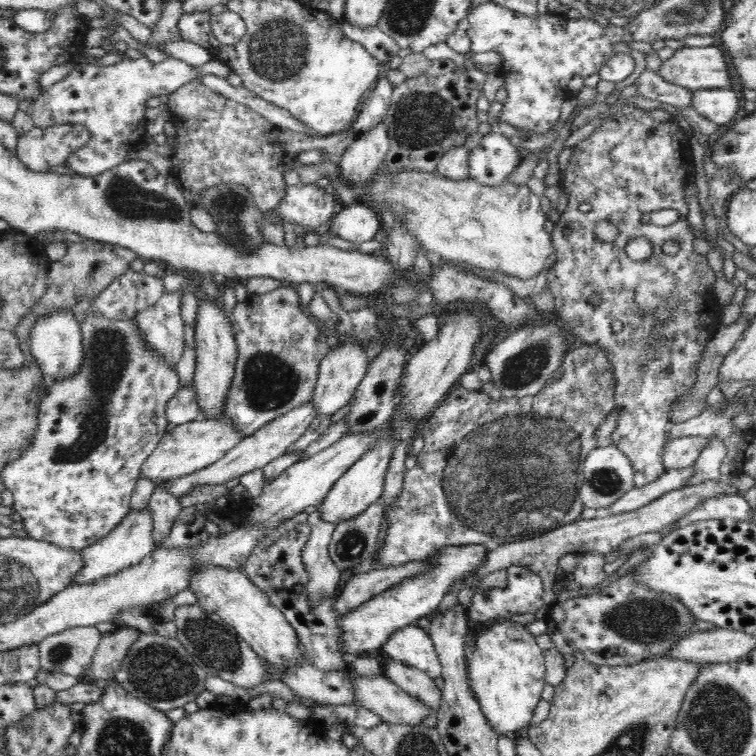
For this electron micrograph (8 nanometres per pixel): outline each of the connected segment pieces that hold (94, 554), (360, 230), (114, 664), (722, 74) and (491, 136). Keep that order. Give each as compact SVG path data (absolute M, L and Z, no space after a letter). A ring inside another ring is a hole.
M128 508L128 514L124 514L116 528L103 536L103 538L93 546L84 548L80 554L82 558L82 568L72 576L70 585L83 585L97 583L100 579L113 575L121 569L130 568L136 563L142 562L146 556L152 554L156 549L153 538L153 510L146 508Z
M361 201L344 207L328 224L331 236L361 243L374 239L381 229L380 215Z
M130 627L102 633L98 648L81 676L92 684L95 684L97 680L114 679L128 650L130 650L130 644L136 642L139 633L138 629Z
M716 46L682 47L656 71L665 82L685 89L730 88L724 54Z
M488 133L470 153L470 178L480 184L502 184L523 160L518 155L515 140L502 133Z

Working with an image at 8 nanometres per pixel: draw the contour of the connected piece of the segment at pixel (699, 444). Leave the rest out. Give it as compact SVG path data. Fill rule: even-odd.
M686 437L667 440L664 448L664 465L666 471L682 472L686 468L693 468L701 451L705 448L705 437Z

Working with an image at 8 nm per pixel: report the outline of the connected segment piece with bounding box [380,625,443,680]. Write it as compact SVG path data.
M416 625L396 630L384 643L380 655L416 667L432 680L443 675L443 668L430 635Z

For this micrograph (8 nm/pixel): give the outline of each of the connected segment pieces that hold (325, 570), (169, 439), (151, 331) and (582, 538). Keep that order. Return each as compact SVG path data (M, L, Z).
M318 511L308 517L310 536L303 549L302 561L308 572L306 601L308 605L330 598L340 580L341 571L330 559L329 545L335 526L320 519Z
M220 418L200 419L177 425L171 432L165 434L156 450L152 452L147 462L144 462L141 476L156 482L184 478L188 474L194 474L212 466L214 462L223 458L228 450L238 446L244 438L246 434L238 431L230 420Z
M165 291L152 306L138 311L135 316L145 341L172 366L179 362L186 345L185 322L180 315L182 294L183 291Z
M706 481L700 486L692 486L692 488L682 488L668 492L666 495L652 500L650 504L646 504L646 506L629 513L610 515L604 518L579 518L578 521L559 526L531 540L524 542L515 541L512 544L500 545L500 548L497 550L490 551L488 558L486 558L486 563L479 566L476 572L471 577L468 577L468 584L474 582L476 578L481 579L486 574L494 572L494 570L507 569L508 566L512 565L525 566L542 577L545 590L548 593L550 601L552 601L555 598L553 591L554 578L562 556L566 556L566 554L578 554L580 556L600 554L604 556L617 550L622 542L638 536L638 534L658 532L658 530L667 528L672 522L680 520L682 516L685 517L693 508L698 507L698 504L704 498L714 497L723 493L736 494L736 492L736 488L732 488L729 484Z

